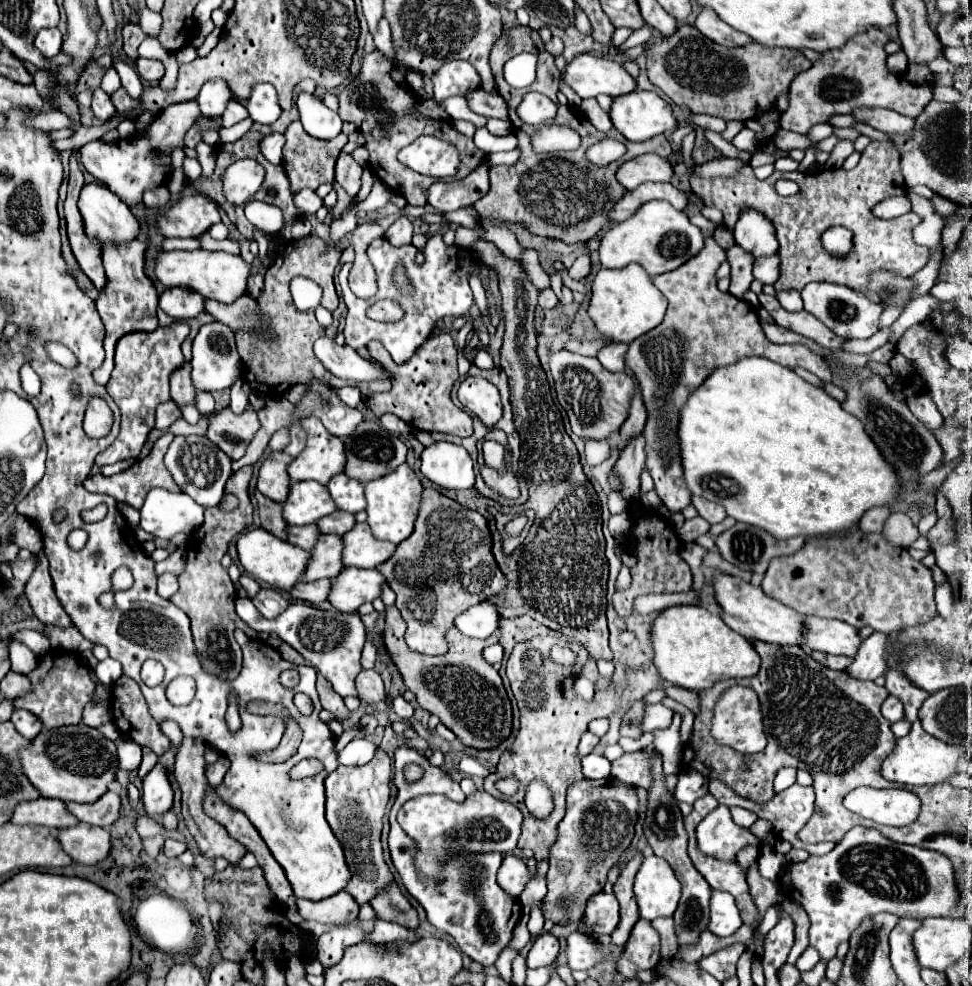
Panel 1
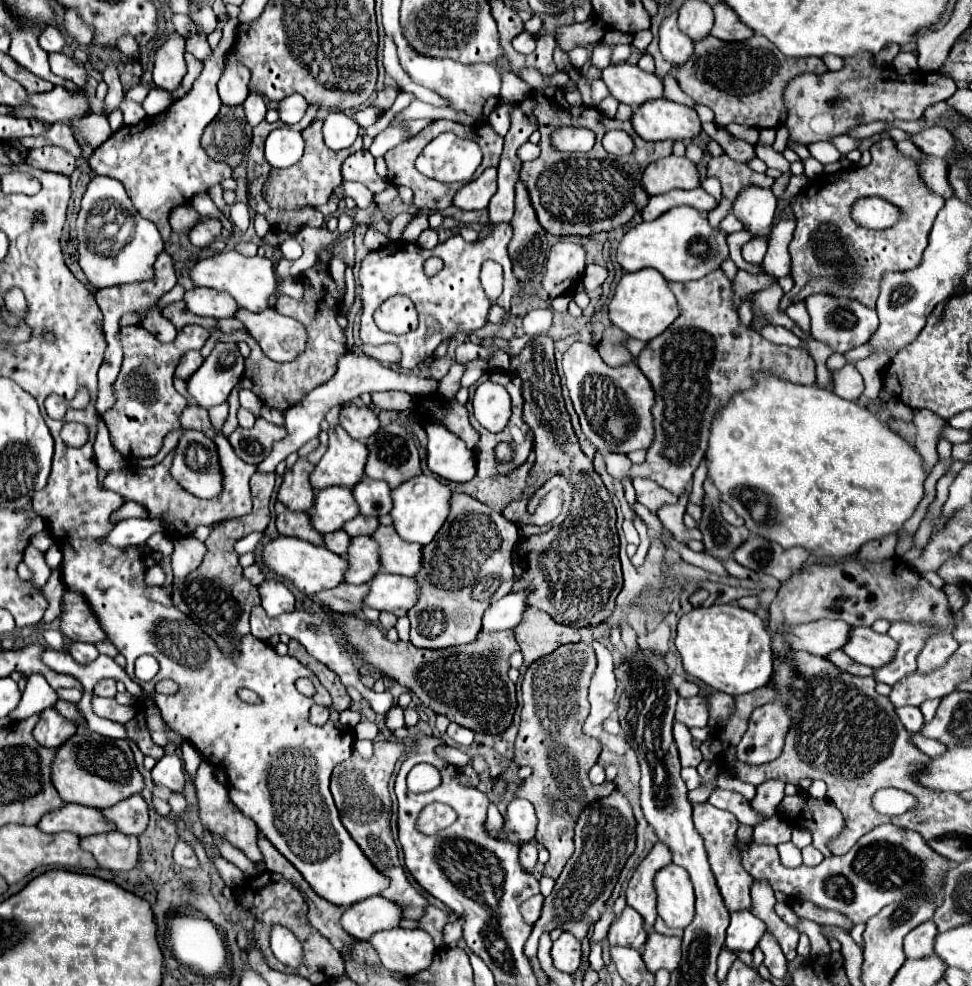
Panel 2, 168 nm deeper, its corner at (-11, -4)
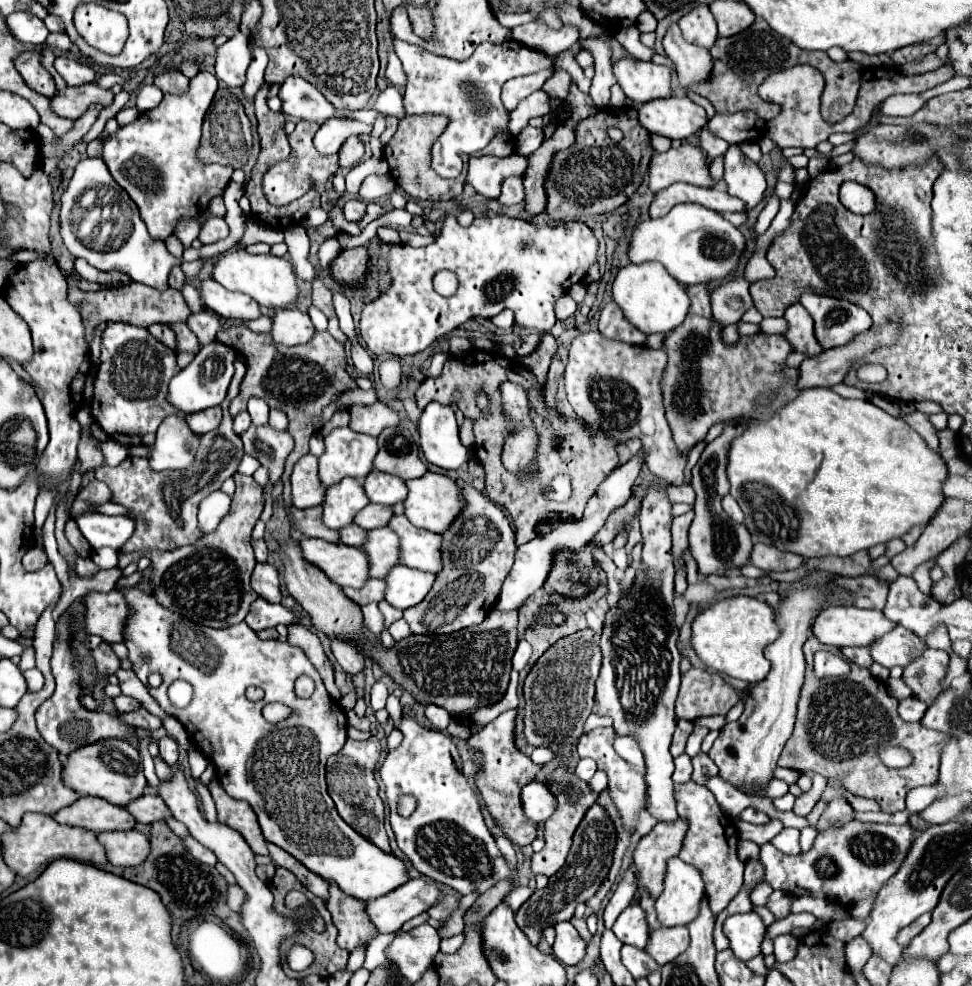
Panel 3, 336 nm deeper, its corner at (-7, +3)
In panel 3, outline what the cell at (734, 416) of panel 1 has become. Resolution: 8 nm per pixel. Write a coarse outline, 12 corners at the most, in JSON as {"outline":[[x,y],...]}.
{"outline":[[808,388],[732,442],[760,544],[850,556],[944,502],[902,418]]}

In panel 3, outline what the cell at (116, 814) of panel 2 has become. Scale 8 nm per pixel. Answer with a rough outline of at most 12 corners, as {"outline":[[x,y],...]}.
{"outline":[[150,792],[126,808],[138,822],[172,818],[164,800]]}

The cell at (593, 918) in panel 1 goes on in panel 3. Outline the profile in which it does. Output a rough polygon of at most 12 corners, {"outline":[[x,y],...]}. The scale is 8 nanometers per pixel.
{"outline":[[632,904],[612,930],[622,944],[644,948],[650,930],[646,912]]}

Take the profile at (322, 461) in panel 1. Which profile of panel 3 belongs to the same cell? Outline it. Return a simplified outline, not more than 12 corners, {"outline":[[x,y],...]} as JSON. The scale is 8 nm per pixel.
{"outline":[[350,428],[324,438],[320,480],[332,486],[346,476],[372,472],[376,438]]}

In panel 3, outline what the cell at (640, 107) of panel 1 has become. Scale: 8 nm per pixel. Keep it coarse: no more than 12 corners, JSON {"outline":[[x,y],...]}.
{"outline":[[686,96],[650,100],[638,118],[650,134],[686,140],[708,122]]}

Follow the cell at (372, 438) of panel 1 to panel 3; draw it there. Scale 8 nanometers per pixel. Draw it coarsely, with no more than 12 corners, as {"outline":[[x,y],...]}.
{"outline":[[406,428],[378,436],[374,470],[402,480],[420,478],[428,468]]}

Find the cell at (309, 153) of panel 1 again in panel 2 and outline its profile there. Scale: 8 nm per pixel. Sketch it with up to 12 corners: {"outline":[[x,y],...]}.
{"outline":[[320,121],[302,131],[304,155],[274,169],[264,197],[272,207],[318,207],[342,183],[344,159],[330,151]]}

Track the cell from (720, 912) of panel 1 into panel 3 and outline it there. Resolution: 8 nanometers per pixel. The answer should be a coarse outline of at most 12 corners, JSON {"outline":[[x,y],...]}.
{"outline":[[756,912],[724,922],[730,948],[742,962],[760,954],[766,926]]}

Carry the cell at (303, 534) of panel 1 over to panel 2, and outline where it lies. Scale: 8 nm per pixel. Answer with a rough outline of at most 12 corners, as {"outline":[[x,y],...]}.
{"outline":[[338,529],[324,535],[324,545],[346,555],[350,537]]}

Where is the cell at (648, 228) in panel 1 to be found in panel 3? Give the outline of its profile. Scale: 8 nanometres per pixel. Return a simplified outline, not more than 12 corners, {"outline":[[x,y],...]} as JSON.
{"outline":[[676,204],[636,226],[628,256],[694,286],[728,278],[746,238]]}

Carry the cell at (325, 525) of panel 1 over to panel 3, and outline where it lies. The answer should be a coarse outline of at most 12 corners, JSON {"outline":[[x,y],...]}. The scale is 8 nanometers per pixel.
{"outline":[[368,504],[354,518],[364,530],[382,528],[392,518],[392,506]]}

